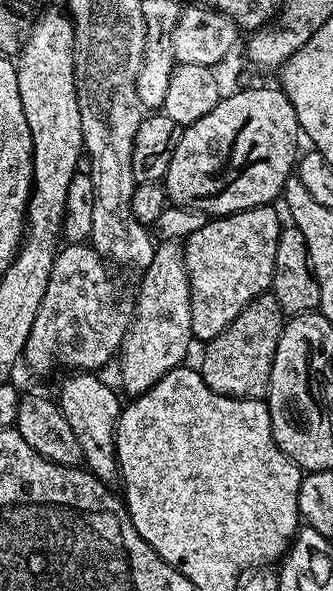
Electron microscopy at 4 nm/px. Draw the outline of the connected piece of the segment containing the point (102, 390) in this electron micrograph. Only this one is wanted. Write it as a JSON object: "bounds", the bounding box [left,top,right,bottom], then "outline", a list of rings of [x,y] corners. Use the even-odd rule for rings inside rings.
{"bounds":[59,371,123,483],"outline":[[[73,371],[69,378],[61,385],[59,404],[61,414],[71,423],[71,431],[82,448],[82,462],[93,476],[106,483],[118,480],[117,448],[115,435],[117,434],[117,420],[123,408],[123,401],[117,398],[118,390],[100,381],[98,374],[93,371]]]}

